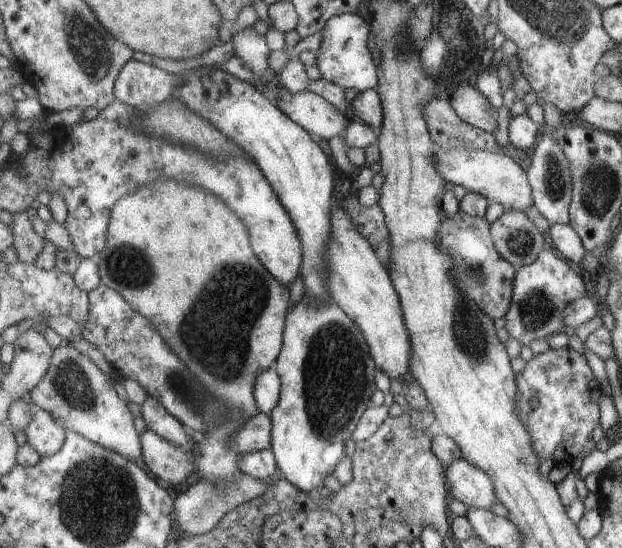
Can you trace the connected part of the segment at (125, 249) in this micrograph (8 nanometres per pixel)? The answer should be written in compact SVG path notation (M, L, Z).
M157 179L155 183L143 185L143 187L141 187L139 191L135 191L133 195L129 194L117 201L112 207L110 220L107 245L105 249L96 256L100 267L102 283L120 291L123 297L133 305L141 315L149 318L149 321L152 321L153 325L157 328L157 331L165 337L165 341L169 341L169 347L189 365L189 369L199 377L206 389L209 389L211 394L223 400L230 409L229 421L216 430L207 433L207 435L198 436L197 453L195 453L198 467L198 476L196 479L209 478L215 487L220 486L221 482L226 484L227 478L235 479L237 476L243 475L240 471L239 463L241 455L237 452L233 452L228 447L228 441L232 439L232 433L236 432L236 429L240 425L243 425L249 418L256 416L260 412L254 387L260 373L274 367L276 359L280 356L282 345L284 344L286 321L292 307L291 302L289 302L289 299L291 299L289 288L283 285L266 268L266 265L255 253L250 231L246 223L237 215L235 210L232 210L227 203L214 193L207 192L206 190L199 191L199 189L195 189L195 187L189 187L189 185L185 185L185 183L177 183L177 181L173 181L173 179Z

